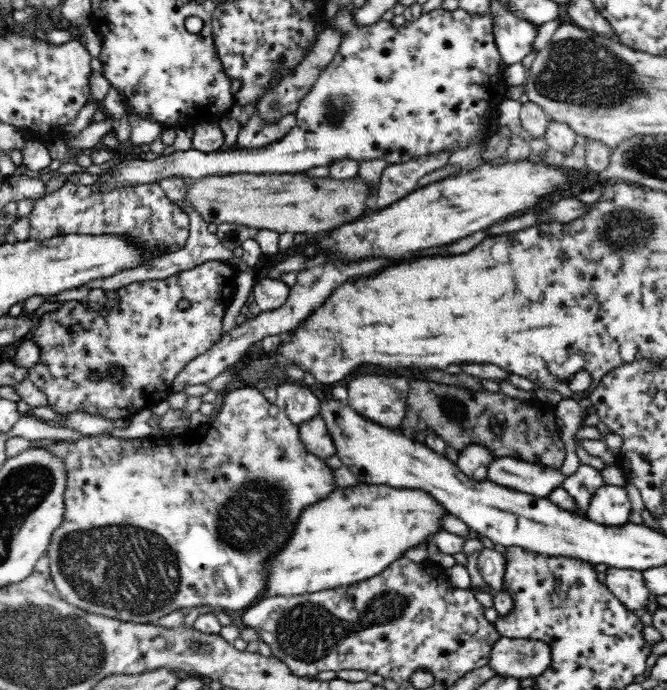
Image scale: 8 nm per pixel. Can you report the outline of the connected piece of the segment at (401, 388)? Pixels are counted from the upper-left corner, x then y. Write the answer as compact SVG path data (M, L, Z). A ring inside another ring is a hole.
M377 374L353 376L348 382L347 404L365 419L395 428L404 418L410 379Z

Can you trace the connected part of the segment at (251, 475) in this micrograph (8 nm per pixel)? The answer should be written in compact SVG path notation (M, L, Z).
M230 387L228 389L228 394L226 400L224 400L224 405L222 406L222 411L218 416L218 421L215 424L208 424L203 429L198 429L194 431L189 431L188 433L181 435L167 435L167 436L148 436L142 438L116 438L115 436L110 436L109 433L102 435L90 435L83 436L78 438L78 440L55 440L48 439L48 442L44 446L33 446L30 441L30 447L40 447L44 448L44 451L48 451L49 454L56 456L59 460L63 460L65 463L65 472L66 472L66 486L64 486L64 520L60 522L60 526L52 532L50 542L48 542L46 556L49 560L49 569L51 579L54 581L54 586L58 589L58 593L63 598L64 601L67 601L69 604L76 605L77 607L82 608L86 612L92 614L99 614L100 616L107 616L108 618L115 618L128 623L136 624L146 624L153 623L155 624L159 618L166 616L172 612L180 611L184 608L195 608L195 607L210 607L215 611L228 612L230 614L236 615L248 607L255 604L256 598L260 598L262 588L264 588L264 575L262 575L262 568L264 568L264 562L268 556L272 556L290 536L292 528L294 528L294 522L298 520L300 512L306 508L306 506L312 506L316 504L318 500L322 500L324 496L327 496L336 488L334 483L334 478L332 476L333 470L330 469L326 464L323 464L323 460L314 457L311 453L304 449L302 441L300 441L298 425L294 424L288 417L282 412L282 410L275 404L270 404L263 394L260 393L256 388L246 388L246 387Z

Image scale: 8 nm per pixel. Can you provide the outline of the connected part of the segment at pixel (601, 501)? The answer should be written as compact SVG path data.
M604 485L592 495L586 517L604 526L631 522L632 507L624 487Z

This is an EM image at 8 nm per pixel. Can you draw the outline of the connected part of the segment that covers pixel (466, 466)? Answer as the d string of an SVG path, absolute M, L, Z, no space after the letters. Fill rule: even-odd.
M473 444L459 451L457 468L472 481L482 482L488 479L488 470L493 462L488 447Z

